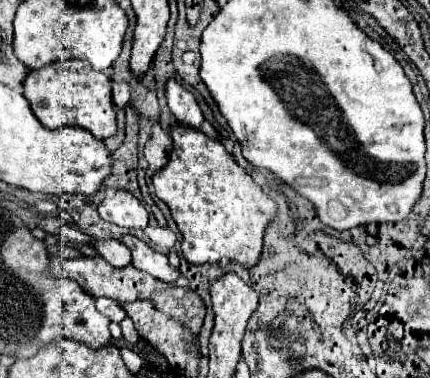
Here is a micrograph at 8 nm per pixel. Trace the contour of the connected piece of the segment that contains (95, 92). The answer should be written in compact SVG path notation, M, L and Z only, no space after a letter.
M54 61L42 69L30 71L24 79L24 97L30 101L30 107L40 123L48 129L80 125L98 139L106 139L116 133L116 113L110 95L110 79L106 73L94 71L86 61Z

